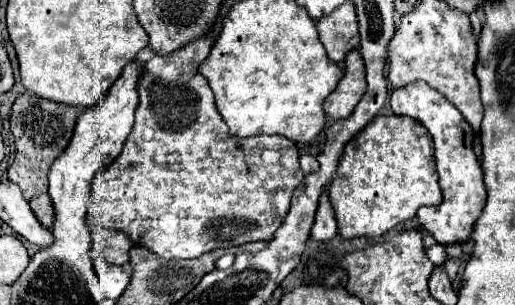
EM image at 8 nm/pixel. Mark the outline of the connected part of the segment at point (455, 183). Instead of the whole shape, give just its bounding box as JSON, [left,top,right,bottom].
[391,82,485,244]

